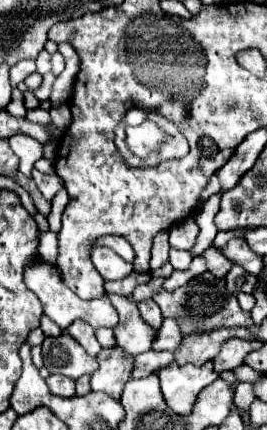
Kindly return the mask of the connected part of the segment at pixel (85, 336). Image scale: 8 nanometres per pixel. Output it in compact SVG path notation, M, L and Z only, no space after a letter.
M75 321L75 323L67 329L67 333L69 333L91 357L95 357L95 355L101 351L101 345L99 345L99 341L95 339L95 333L93 333L93 327L91 327L91 325L85 325L85 321Z

